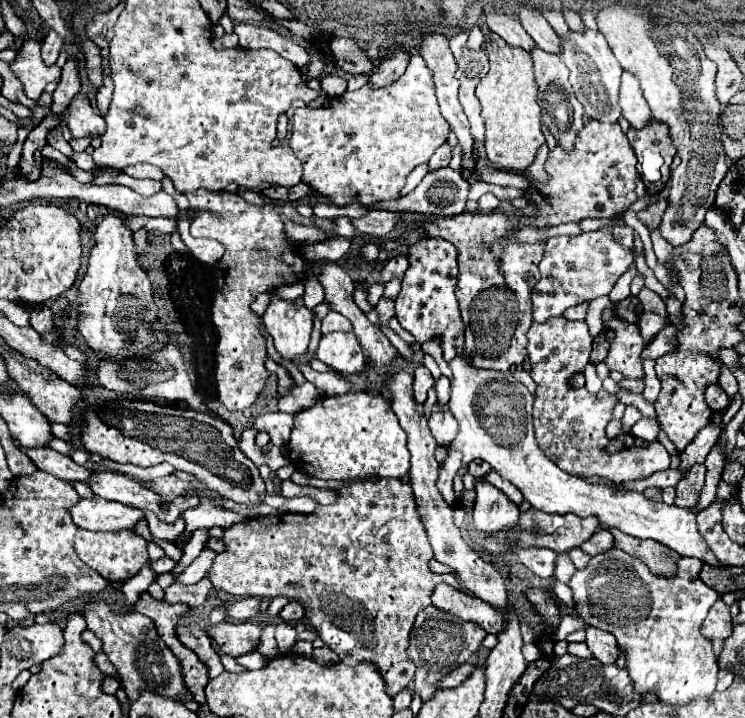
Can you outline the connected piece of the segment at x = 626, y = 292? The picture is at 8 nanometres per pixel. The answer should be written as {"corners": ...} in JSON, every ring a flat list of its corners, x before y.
{"corners":[[630,267,628,273,624,273,624,275,618,279,618,283,614,285,614,289,608,293,608,299,610,299,612,303,618,303,618,301,624,301,624,299,630,297,630,283,632,283,632,277,634,277,636,273,638,273,636,267]]}

